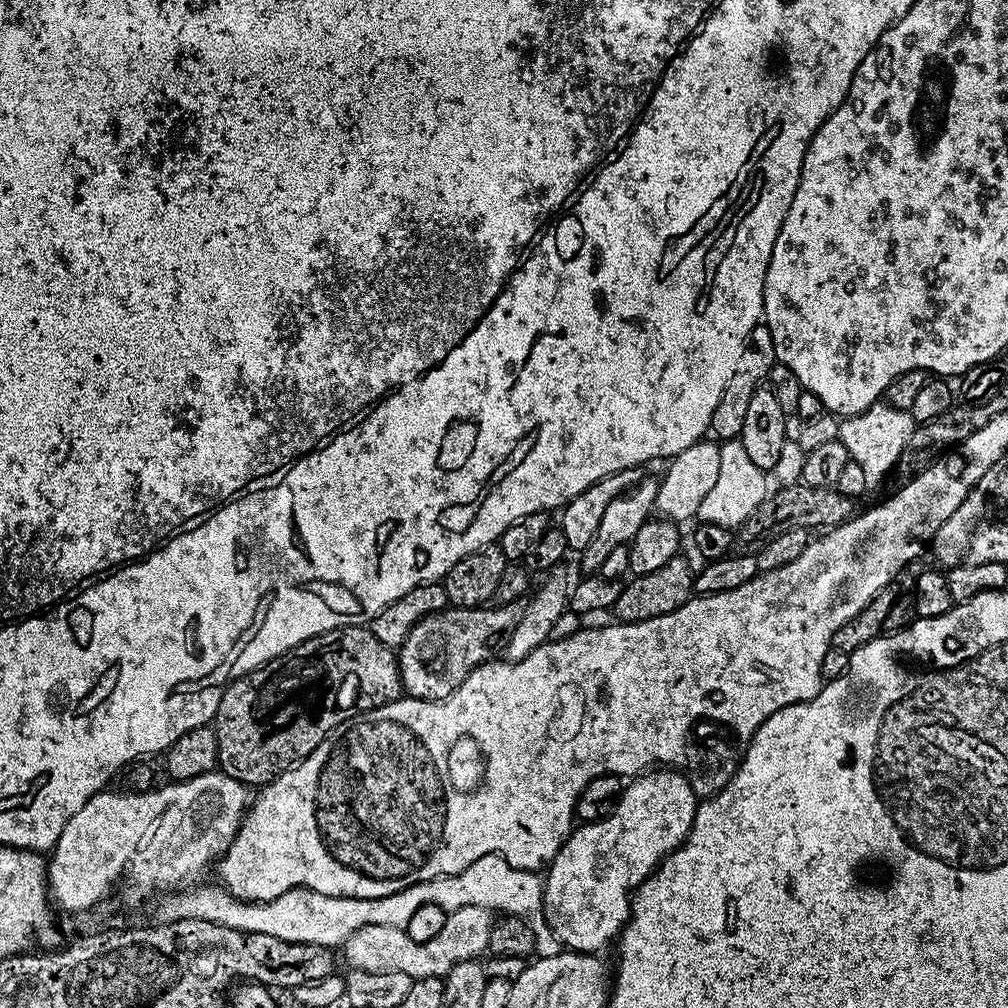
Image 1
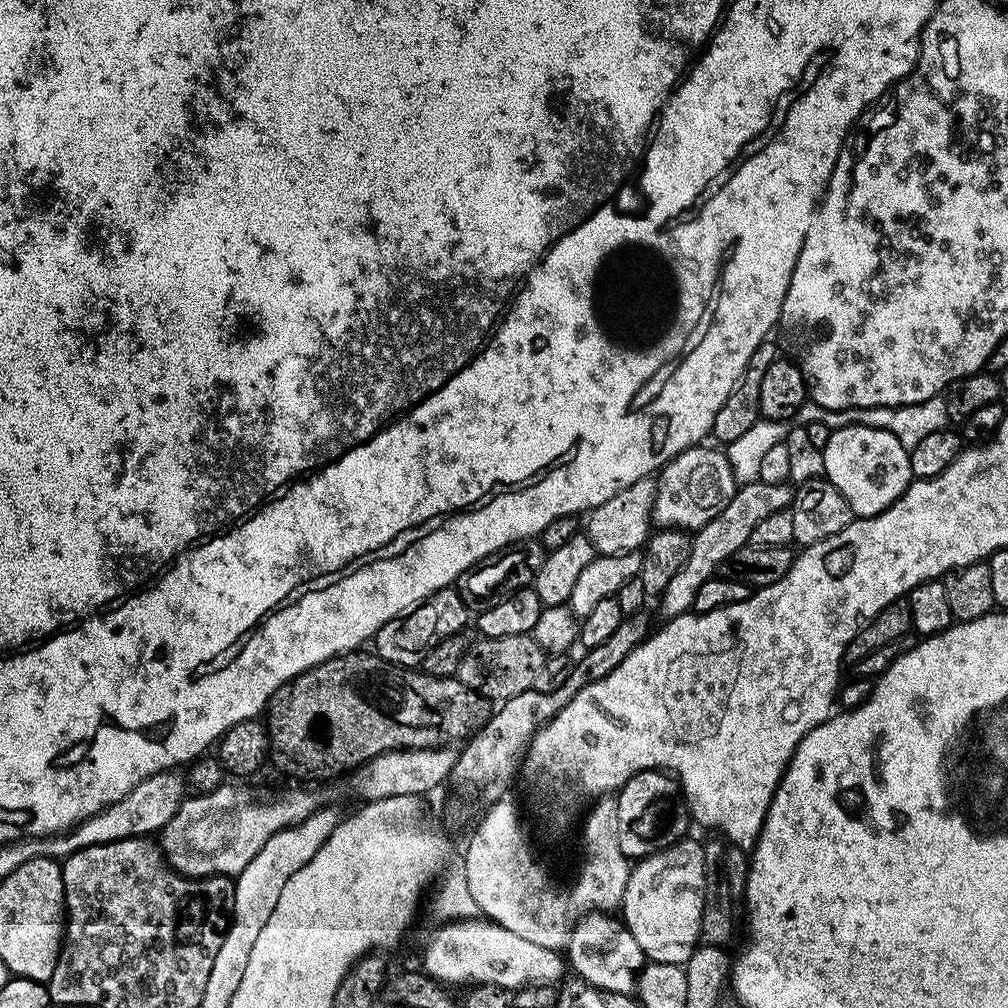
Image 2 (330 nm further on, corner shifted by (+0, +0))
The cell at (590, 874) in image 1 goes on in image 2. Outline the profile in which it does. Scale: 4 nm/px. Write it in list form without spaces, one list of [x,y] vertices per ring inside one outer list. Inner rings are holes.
[[[685,838],[631,865],[622,905],[622,922],[654,964],[684,966],[695,950],[702,922],[706,869],[704,845]]]

